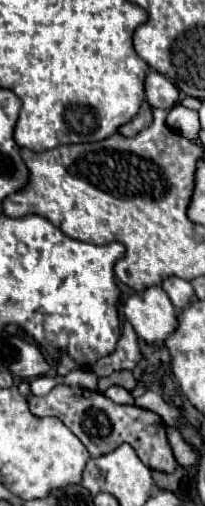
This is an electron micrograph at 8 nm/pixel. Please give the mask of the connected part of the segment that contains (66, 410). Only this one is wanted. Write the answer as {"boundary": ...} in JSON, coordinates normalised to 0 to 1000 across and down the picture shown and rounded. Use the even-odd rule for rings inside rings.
{"boundary":[[[263,763],[224,783],[166,783],[146,775],[127,775],[127,783],[156,818],[293,826],[390,866],[390,874],[429,885],[429,893],[459,905],[507,901],[566,889],[585,877],[624,874],[732,929],[780,929],[829,937],[868,921],[810,862],[810,842],[790,826],[741,810],[702,810],[673,802],[585,802],[537,787],[517,787],[507,779],[439,775],[371,763]],[[820,897],[829,897],[829,917],[820,917]]]}

